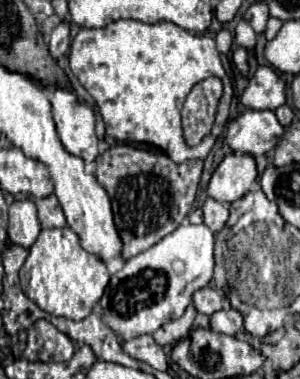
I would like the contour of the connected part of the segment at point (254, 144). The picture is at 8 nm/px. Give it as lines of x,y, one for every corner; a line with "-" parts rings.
248,109
228,123
226,142
232,151
242,154
264,155
276,147
284,135
274,111

